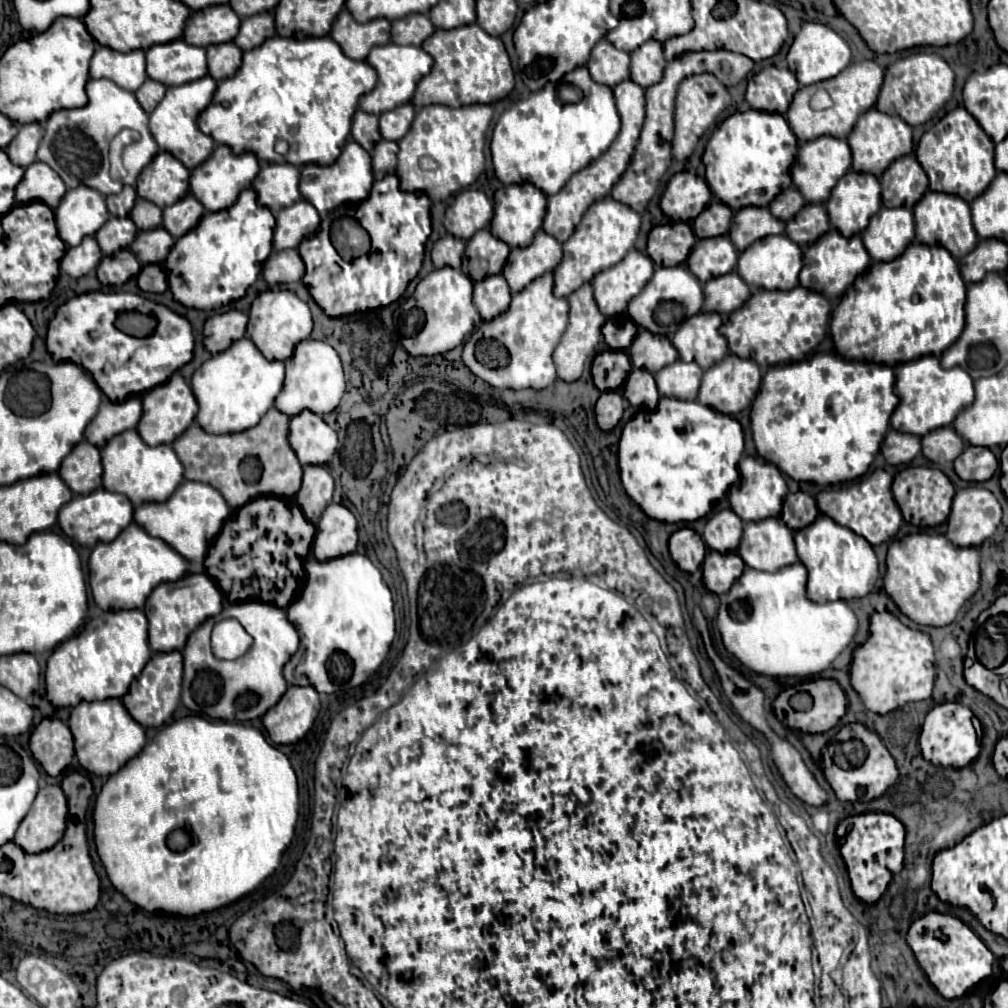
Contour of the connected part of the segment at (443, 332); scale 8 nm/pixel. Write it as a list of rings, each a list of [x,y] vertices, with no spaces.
[[[445,266],[445,268],[433,270],[427,278],[423,278],[417,284],[415,294],[409,298],[405,308],[407,310],[411,310],[411,308],[423,310],[425,324],[417,334],[401,340],[405,350],[411,356],[435,356],[435,354],[449,352],[455,346],[459,346],[481,324],[481,316],[472,301],[473,283],[461,269]]]

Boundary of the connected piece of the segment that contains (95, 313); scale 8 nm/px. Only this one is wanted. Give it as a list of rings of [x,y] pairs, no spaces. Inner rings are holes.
[[[89,292],[75,296],[57,308],[47,332],[47,350],[53,354],[53,360],[83,366],[95,376],[97,386],[111,402],[123,402],[123,398],[143,394],[167,382],[173,372],[191,362],[193,348],[195,336],[187,318],[171,312],[163,304],[155,304],[129,292]],[[131,310],[153,314],[161,320],[161,324],[147,338],[131,338],[115,328],[117,312]]]

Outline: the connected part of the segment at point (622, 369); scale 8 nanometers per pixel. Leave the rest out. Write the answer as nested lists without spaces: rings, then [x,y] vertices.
[[[607,350],[597,354],[591,368],[593,382],[601,392],[621,388],[629,370],[631,370],[629,356],[621,350]]]

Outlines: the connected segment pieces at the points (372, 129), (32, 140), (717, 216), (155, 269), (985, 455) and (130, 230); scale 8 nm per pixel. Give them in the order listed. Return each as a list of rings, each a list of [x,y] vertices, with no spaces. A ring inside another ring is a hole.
[[[357,110],[355,118],[353,118],[353,126],[351,126],[351,138],[355,142],[359,142],[367,152],[371,152],[375,148],[375,144],[381,140],[379,118],[375,114]]]
[[[27,124],[19,126],[19,134],[11,140],[11,146],[7,146],[7,156],[15,166],[27,168],[31,162],[35,162],[35,152],[39,146],[39,140],[43,138],[43,128],[39,124]]]
[[[711,202],[707,210],[703,210],[703,214],[699,214],[699,218],[693,220],[693,230],[697,238],[723,236],[731,226],[731,218],[733,218],[733,210],[727,204]]]
[[[143,266],[141,274],[137,276],[137,284],[143,292],[165,292],[167,290],[167,276],[161,266]]]
[[[969,446],[955,460],[955,472],[965,482],[985,482],[995,474],[997,468],[999,468],[999,462],[989,448]]]
[[[111,216],[101,226],[101,230],[95,234],[95,238],[97,238],[103,254],[113,254],[117,250],[127,248],[135,240],[135,234],[137,234],[137,228],[129,218]]]

